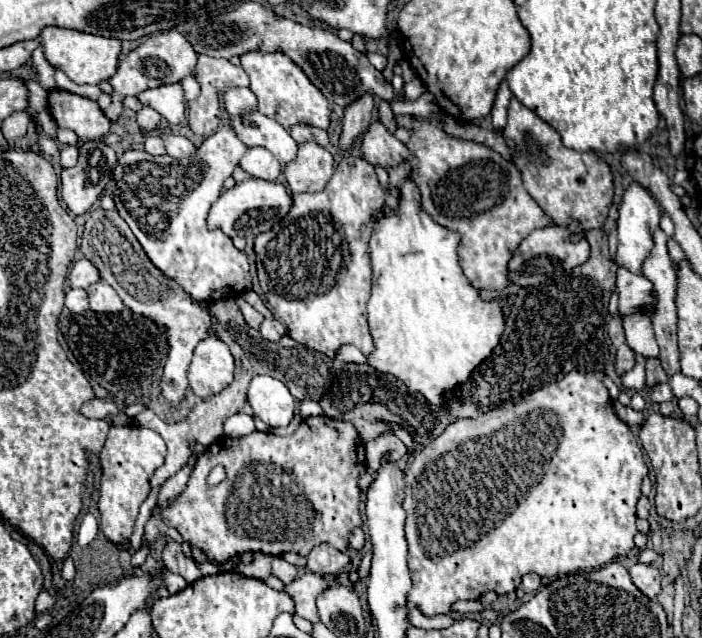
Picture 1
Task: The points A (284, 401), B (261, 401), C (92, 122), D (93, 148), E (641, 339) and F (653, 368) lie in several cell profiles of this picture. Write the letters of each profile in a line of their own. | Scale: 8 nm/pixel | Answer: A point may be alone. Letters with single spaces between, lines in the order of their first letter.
A B
C
D
E
F

